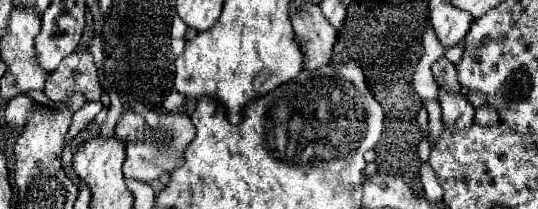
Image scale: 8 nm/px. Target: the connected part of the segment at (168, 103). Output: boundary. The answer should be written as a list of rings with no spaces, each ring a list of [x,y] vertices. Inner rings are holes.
[[[171,90],[169,96],[163,102],[163,108],[165,110],[171,110],[171,112],[179,112],[183,106],[185,106],[185,96],[179,94],[177,90]]]

